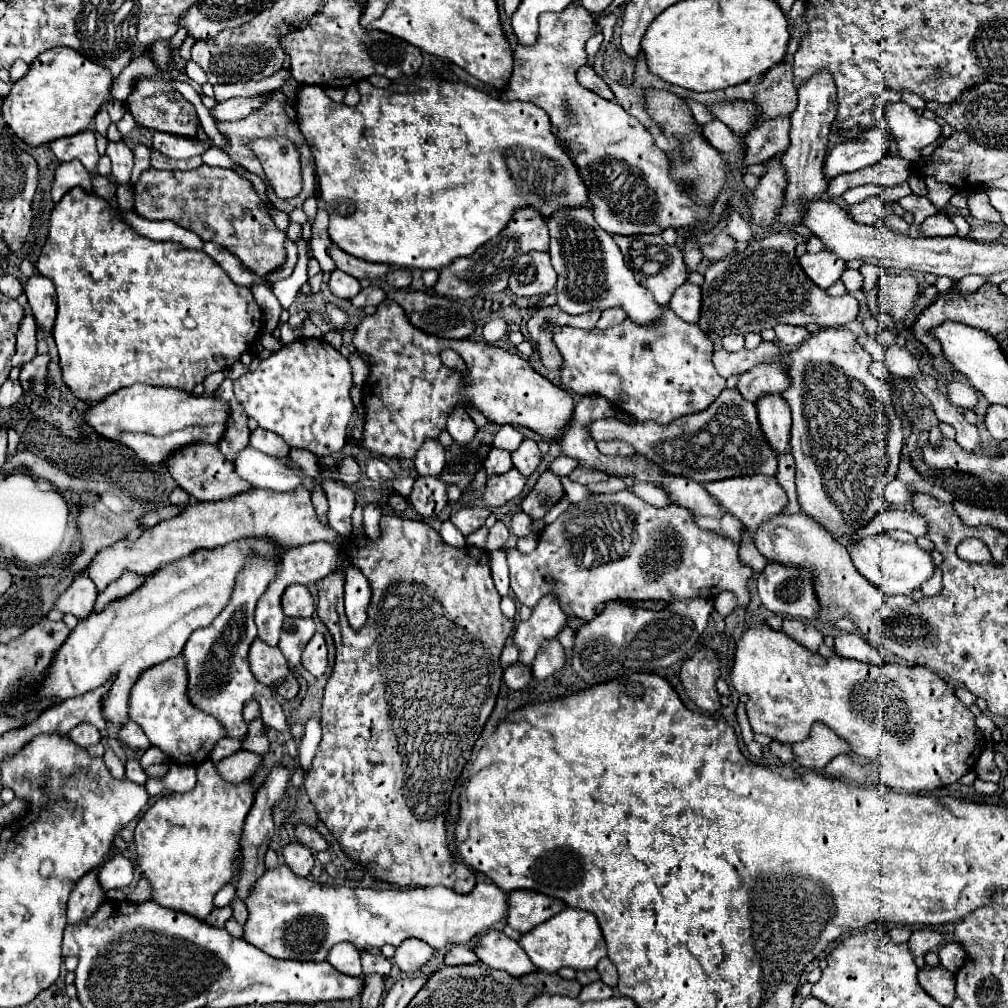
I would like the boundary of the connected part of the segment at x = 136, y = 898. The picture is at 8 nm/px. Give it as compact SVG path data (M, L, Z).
M142 878L142 880L138 882L138 886L128 894L126 902L130 902L130 904L142 904L142 902L148 900L148 898L150 898L150 886L148 886L148 882Z

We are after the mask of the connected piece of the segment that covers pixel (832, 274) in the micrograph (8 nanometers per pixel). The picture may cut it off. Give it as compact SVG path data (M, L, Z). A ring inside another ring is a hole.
M822 250L818 254L806 252L804 256L800 256L800 266L810 276L810 280L824 290L830 284L834 284L846 270L846 262L836 258L834 254L828 254L826 250Z

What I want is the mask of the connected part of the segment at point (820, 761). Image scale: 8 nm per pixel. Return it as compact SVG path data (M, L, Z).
M812 726L812 732L806 740L792 744L794 750L794 760L806 768L824 768L832 758L840 754L848 754L850 746L844 742L844 738L836 736L832 730L826 726Z

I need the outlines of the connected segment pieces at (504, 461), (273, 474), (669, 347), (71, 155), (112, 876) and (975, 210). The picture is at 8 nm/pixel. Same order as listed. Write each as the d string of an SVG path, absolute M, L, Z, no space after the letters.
M492 448L484 468L488 472L488 476L496 476L496 474L504 474L512 468L512 460L510 460L510 452L508 450L500 450L500 448Z
M242 450L234 466L236 472L256 488L290 492L302 484L298 472L266 454L260 454L258 450Z
M664 306L660 318L652 324L636 324L626 318L620 326L608 330L578 330L572 326L558 326L552 330L552 342L564 358L562 382L578 394L600 394L620 410L626 410L634 420L654 420L668 424L680 416L700 412L710 406L716 396L726 388L726 380L712 366L714 344L698 324L688 324Z
M84 130L74 136L58 138L50 142L52 152L60 162L72 162L80 160L88 172L96 172L96 162L98 162L98 150L96 150L96 134L92 130Z
M114 856L108 862L104 862L98 870L98 882L102 886L104 892L108 890L116 890L116 888L126 888L132 882L132 862L124 856Z
M982 190L968 196L968 210L978 220L984 220L984 222L990 222L990 224L1000 224L1002 222L1000 212L994 206L990 206L988 196Z

